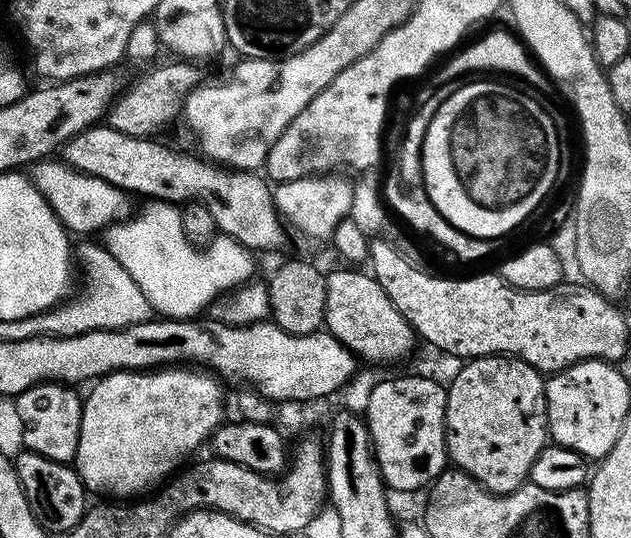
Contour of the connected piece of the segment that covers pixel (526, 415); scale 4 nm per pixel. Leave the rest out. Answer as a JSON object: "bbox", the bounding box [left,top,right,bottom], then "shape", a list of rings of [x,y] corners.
{"bbox":[444,356,549,494],"shape":[[[493,356],[491,358],[473,358],[465,361],[464,366],[452,378],[452,383],[447,383],[448,399],[446,400],[446,416],[444,417],[444,434],[448,438],[448,457],[453,467],[465,470],[471,478],[477,478],[486,489],[493,494],[509,494],[525,485],[532,473],[534,460],[549,445],[548,433],[548,395],[546,393],[546,378],[539,370],[535,370],[530,364],[526,364],[521,358],[509,358],[507,356]]]}

